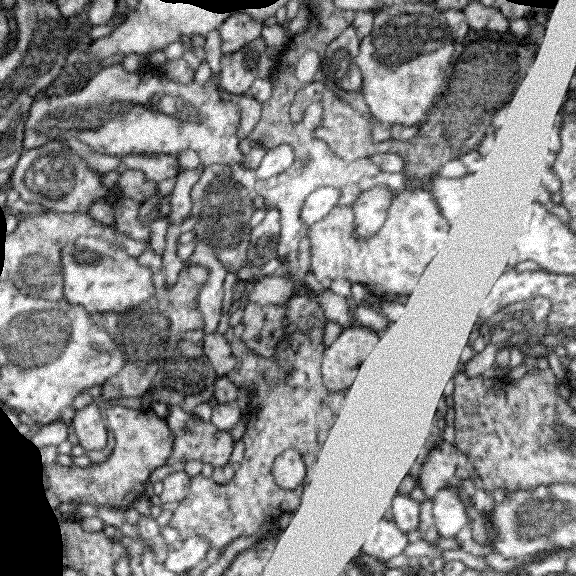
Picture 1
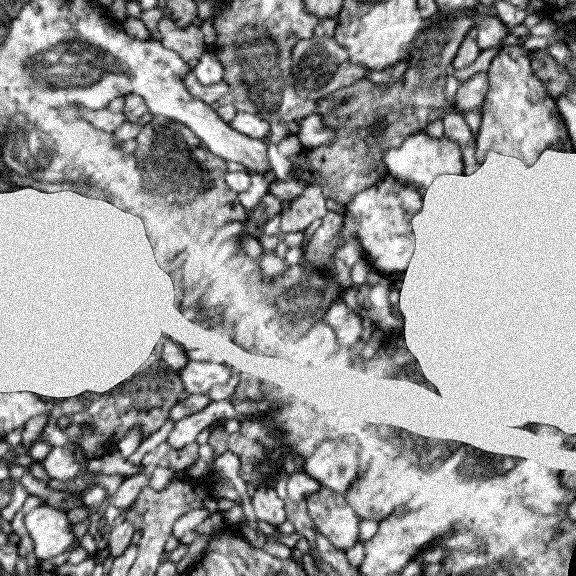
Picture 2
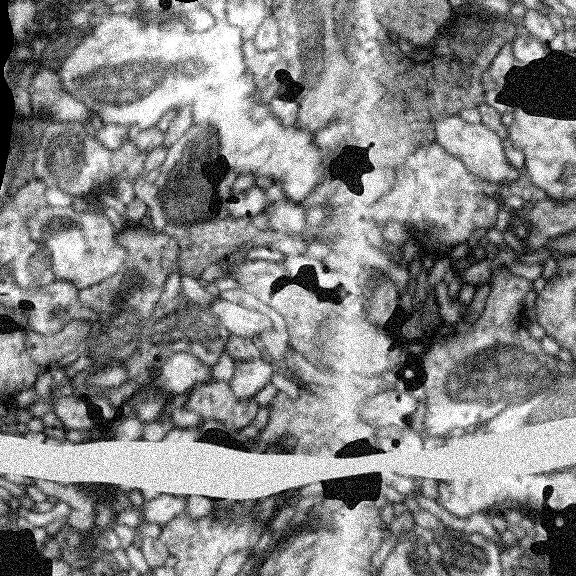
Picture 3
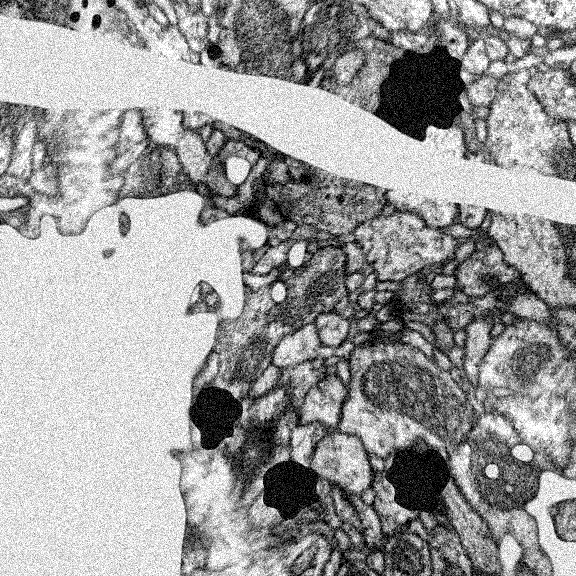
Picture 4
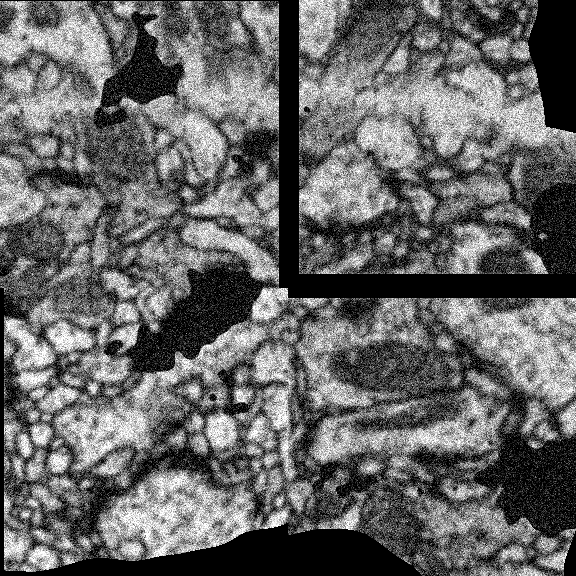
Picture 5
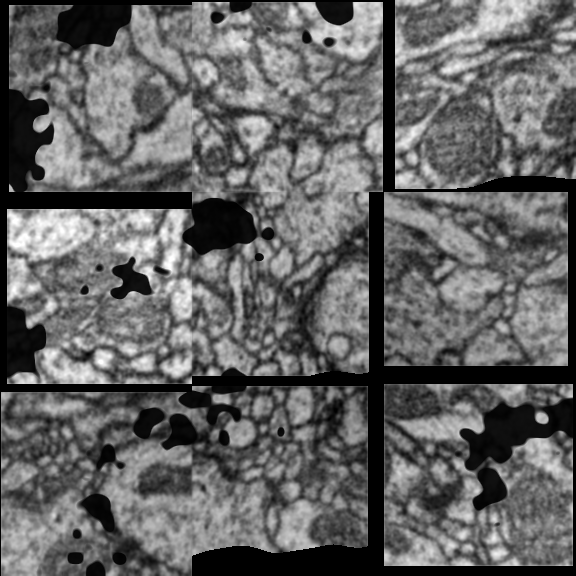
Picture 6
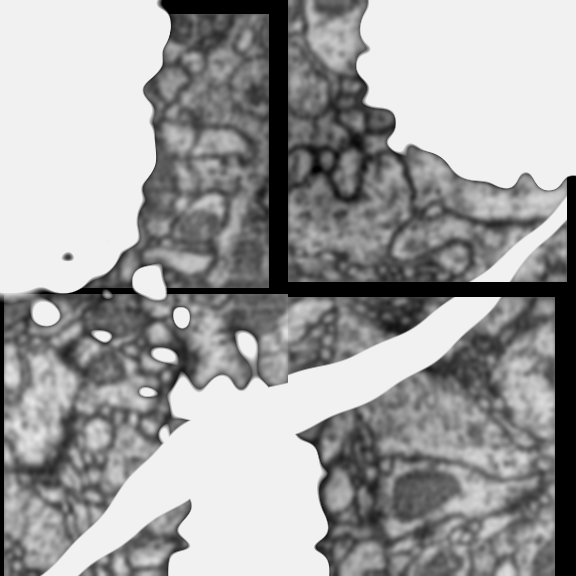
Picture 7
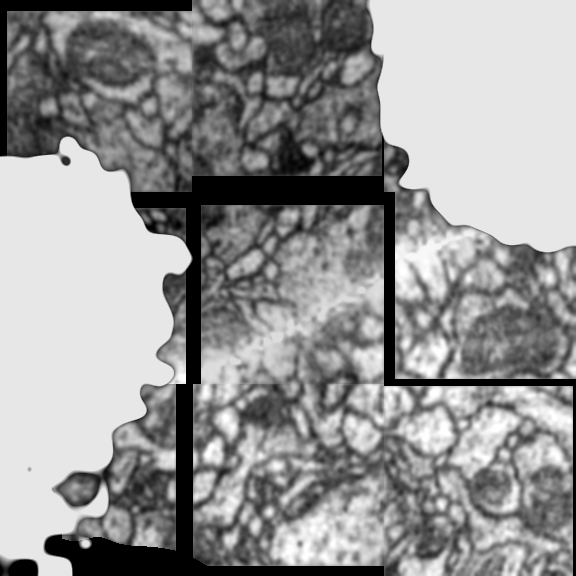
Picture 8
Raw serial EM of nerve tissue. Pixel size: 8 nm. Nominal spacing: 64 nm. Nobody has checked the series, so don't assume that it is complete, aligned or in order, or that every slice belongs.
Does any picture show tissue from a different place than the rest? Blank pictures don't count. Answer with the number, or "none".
none

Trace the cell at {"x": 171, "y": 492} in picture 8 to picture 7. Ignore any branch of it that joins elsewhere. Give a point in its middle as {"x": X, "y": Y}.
{"x": 150, "y": 556}

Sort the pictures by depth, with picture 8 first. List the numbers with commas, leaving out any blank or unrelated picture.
8, 4, 2, 3, 5, 6, 1, 7

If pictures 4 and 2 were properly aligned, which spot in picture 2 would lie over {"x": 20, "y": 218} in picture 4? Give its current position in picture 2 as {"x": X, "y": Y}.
{"x": 48, "y": 156}

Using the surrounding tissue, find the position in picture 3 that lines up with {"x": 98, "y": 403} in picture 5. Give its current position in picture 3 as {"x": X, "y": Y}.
{"x": 204, "y": 520}

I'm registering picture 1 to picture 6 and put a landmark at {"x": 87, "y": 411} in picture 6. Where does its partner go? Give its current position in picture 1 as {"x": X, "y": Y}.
{"x": 566, "y": 290}

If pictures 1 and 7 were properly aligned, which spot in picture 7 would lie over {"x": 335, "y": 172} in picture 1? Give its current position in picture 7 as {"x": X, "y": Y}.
{"x": 296, "y": 137}

